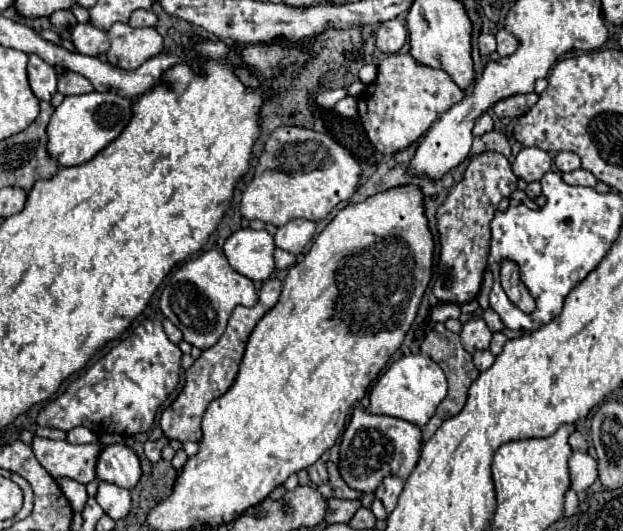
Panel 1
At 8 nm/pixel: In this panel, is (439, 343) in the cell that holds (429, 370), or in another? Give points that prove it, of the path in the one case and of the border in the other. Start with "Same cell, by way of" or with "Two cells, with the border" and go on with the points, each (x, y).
Two cells, with the border (420, 352), (429, 356), (442, 368), (448, 385), (448, 395), (438, 406), (435, 416), (430, 418), (430, 421), (423, 429)

